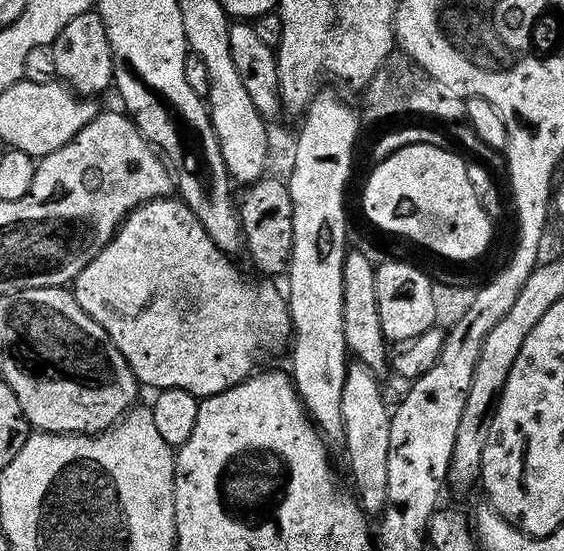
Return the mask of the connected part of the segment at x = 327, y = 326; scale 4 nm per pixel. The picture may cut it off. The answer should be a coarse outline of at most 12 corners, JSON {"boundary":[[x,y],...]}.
{"boundary":[[303,111],[292,171],[290,377],[329,443],[350,365],[344,189],[361,119]]}

